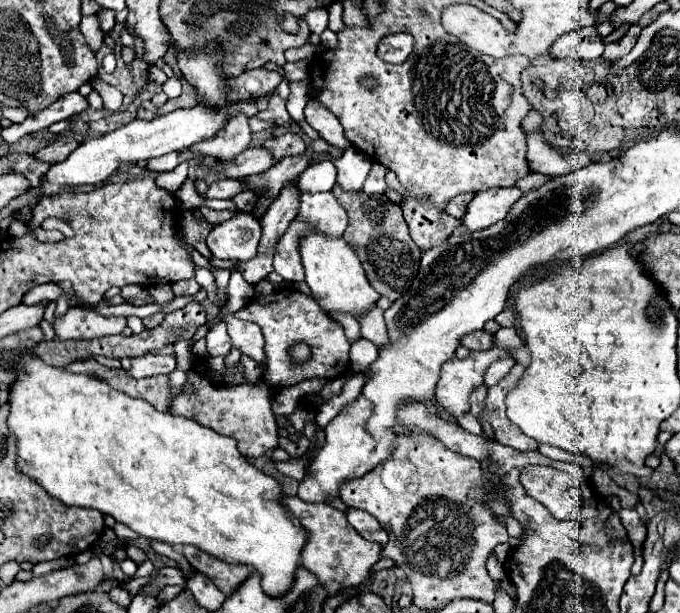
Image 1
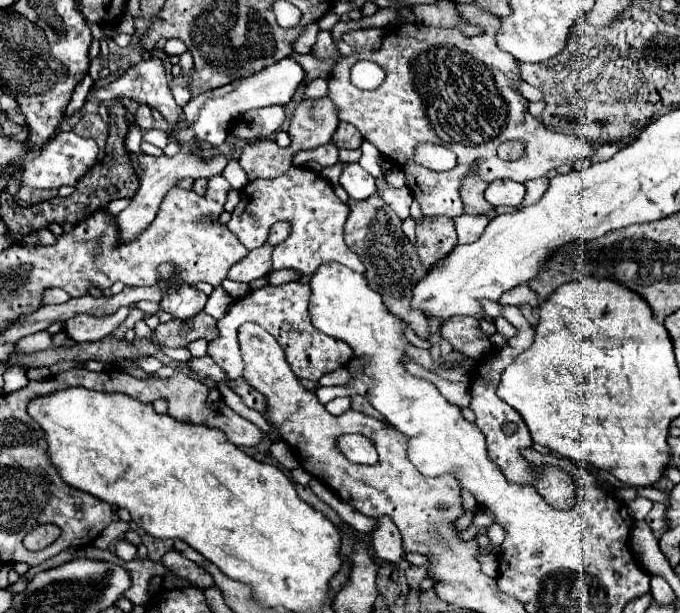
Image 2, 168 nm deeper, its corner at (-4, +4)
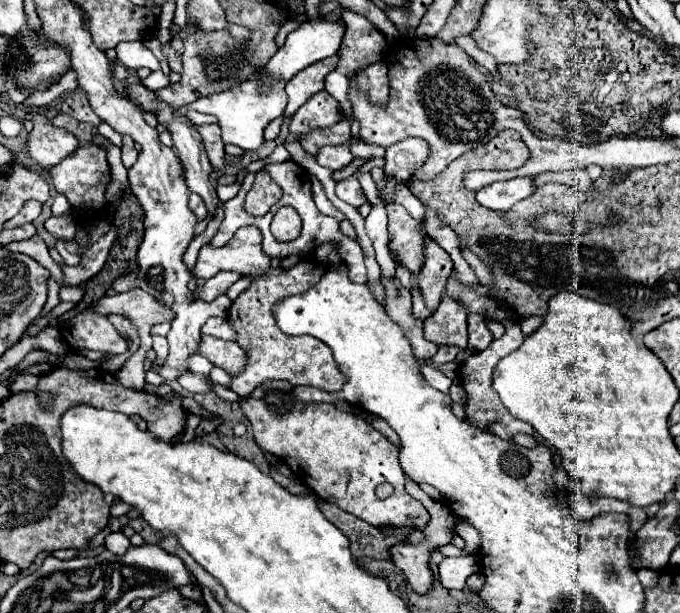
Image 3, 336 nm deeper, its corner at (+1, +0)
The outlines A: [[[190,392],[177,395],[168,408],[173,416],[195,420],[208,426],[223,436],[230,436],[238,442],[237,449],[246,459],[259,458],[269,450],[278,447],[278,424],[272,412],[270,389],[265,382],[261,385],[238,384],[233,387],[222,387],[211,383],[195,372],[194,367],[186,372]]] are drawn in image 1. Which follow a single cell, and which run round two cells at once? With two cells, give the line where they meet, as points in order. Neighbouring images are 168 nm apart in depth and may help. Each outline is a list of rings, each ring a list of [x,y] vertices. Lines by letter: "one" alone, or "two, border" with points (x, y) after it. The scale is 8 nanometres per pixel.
A: one

